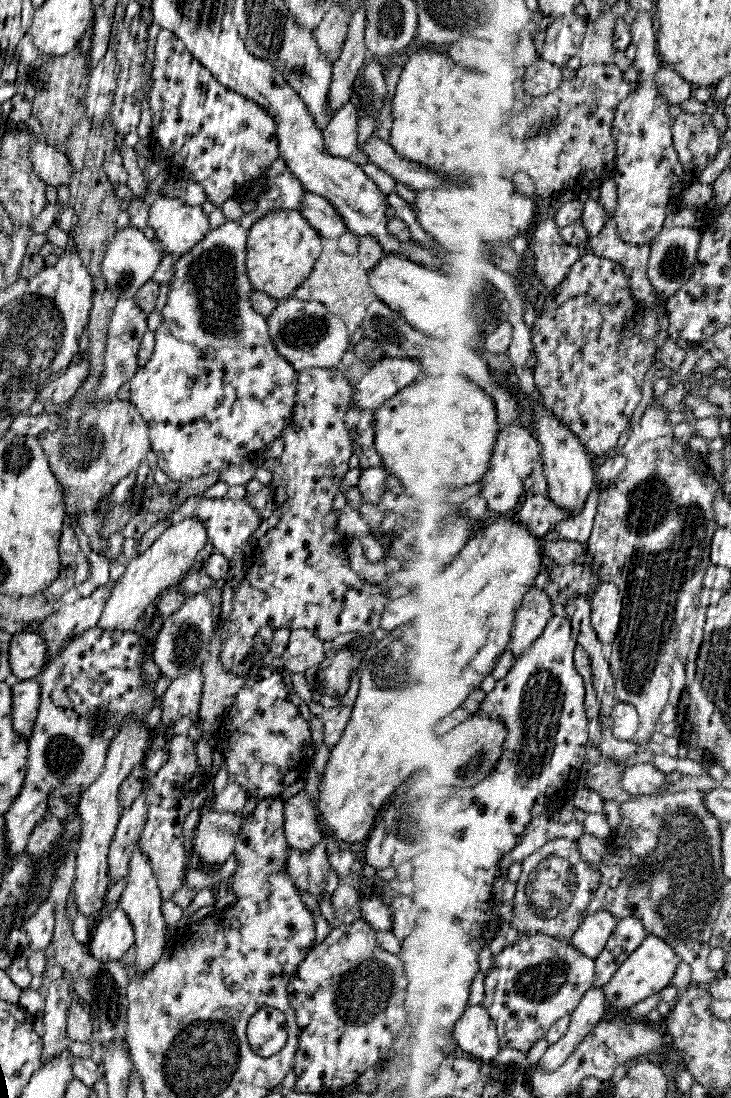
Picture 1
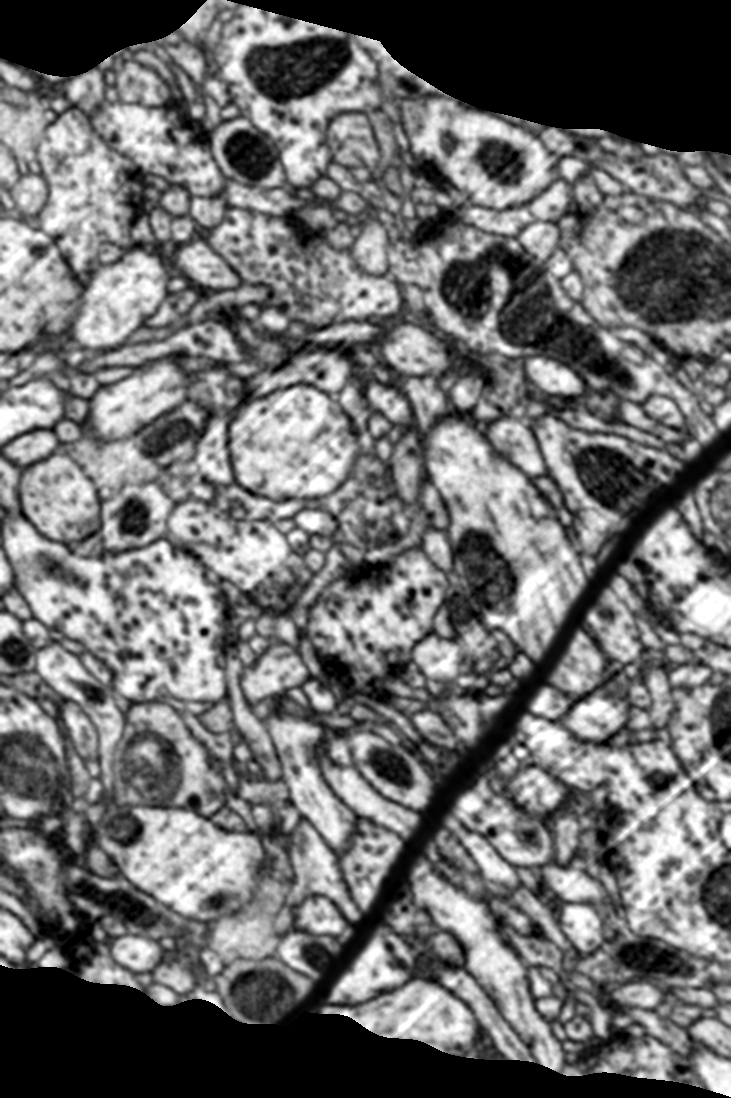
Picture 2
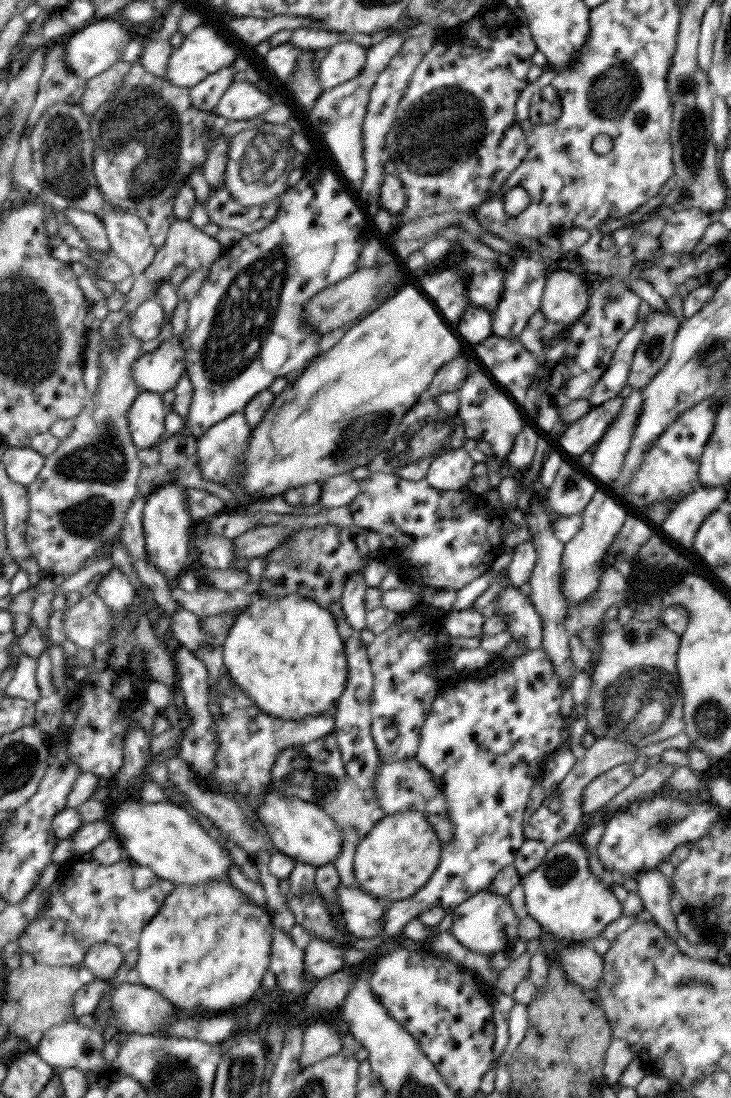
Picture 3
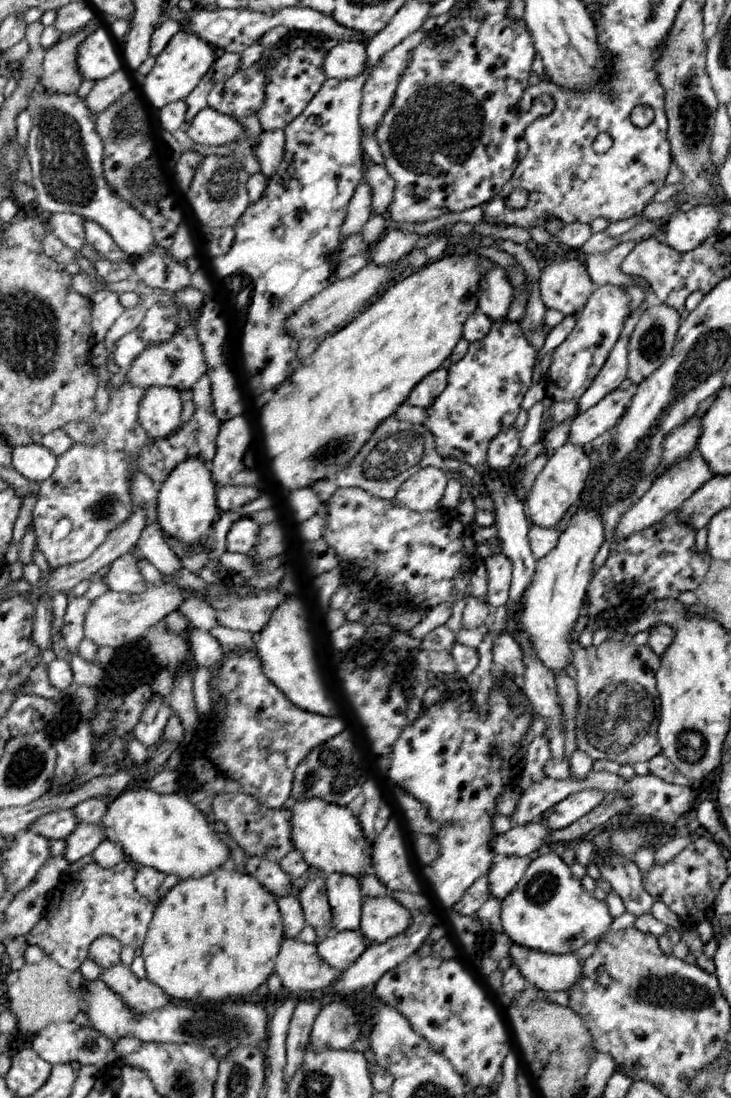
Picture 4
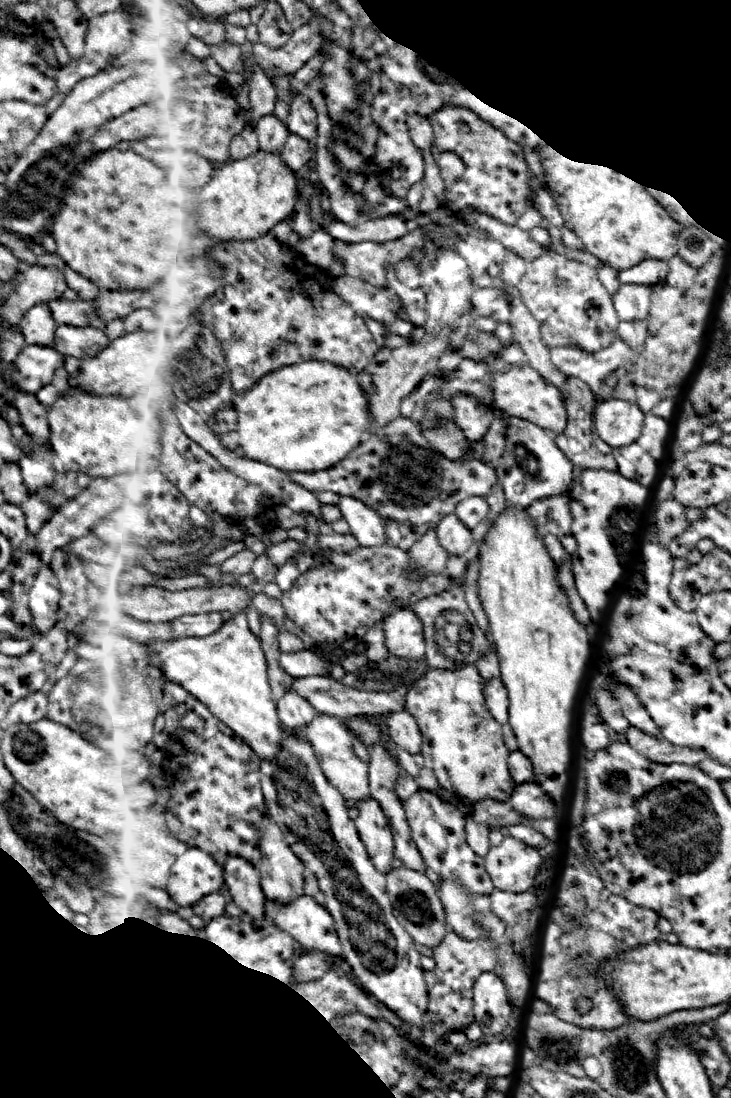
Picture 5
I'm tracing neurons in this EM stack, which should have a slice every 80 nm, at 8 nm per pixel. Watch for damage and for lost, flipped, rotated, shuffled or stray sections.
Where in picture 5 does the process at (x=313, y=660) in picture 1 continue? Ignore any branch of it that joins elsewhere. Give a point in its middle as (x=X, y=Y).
(x=403, y=636)

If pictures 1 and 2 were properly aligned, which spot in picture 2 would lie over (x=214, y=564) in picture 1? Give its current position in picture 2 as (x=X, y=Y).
(x=316, y=696)

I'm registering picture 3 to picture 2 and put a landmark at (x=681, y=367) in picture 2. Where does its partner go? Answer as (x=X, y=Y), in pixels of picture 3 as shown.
(x=104, y=310)

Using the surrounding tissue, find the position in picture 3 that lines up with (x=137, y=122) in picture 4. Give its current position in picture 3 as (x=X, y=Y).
(x=132, y=117)

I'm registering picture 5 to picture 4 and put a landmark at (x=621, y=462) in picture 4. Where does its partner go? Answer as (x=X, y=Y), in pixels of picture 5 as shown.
(x=322, y=819)

